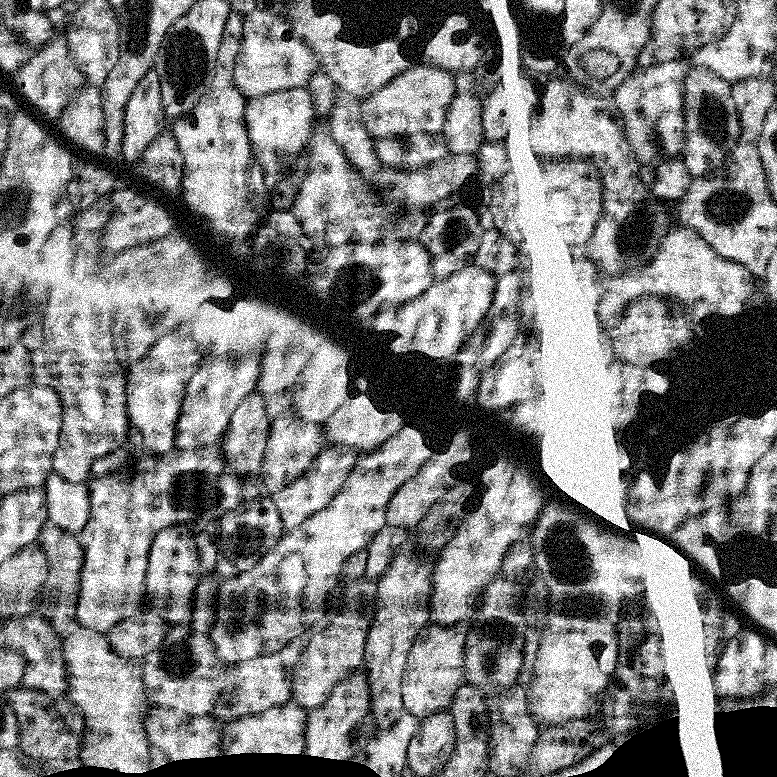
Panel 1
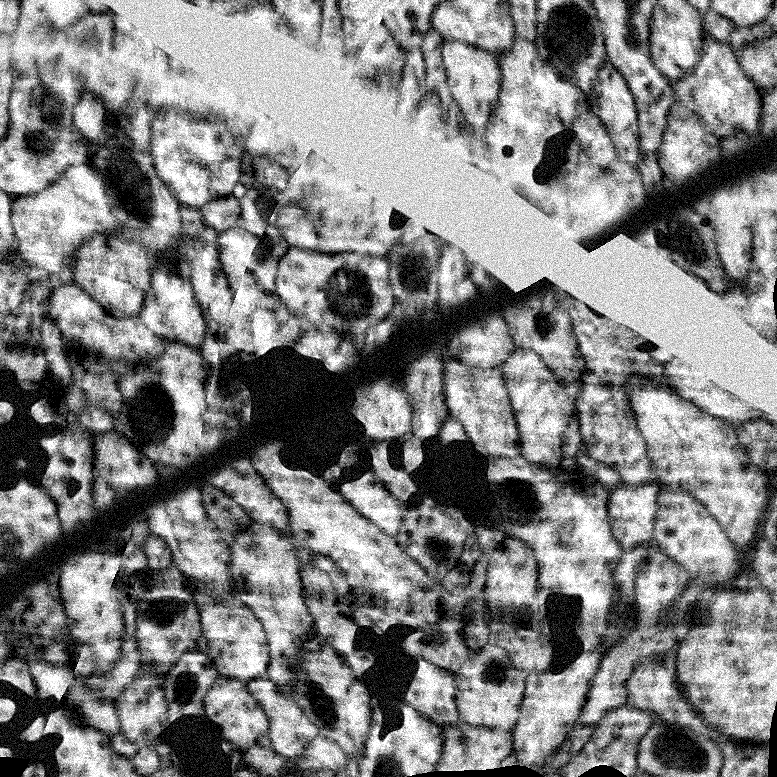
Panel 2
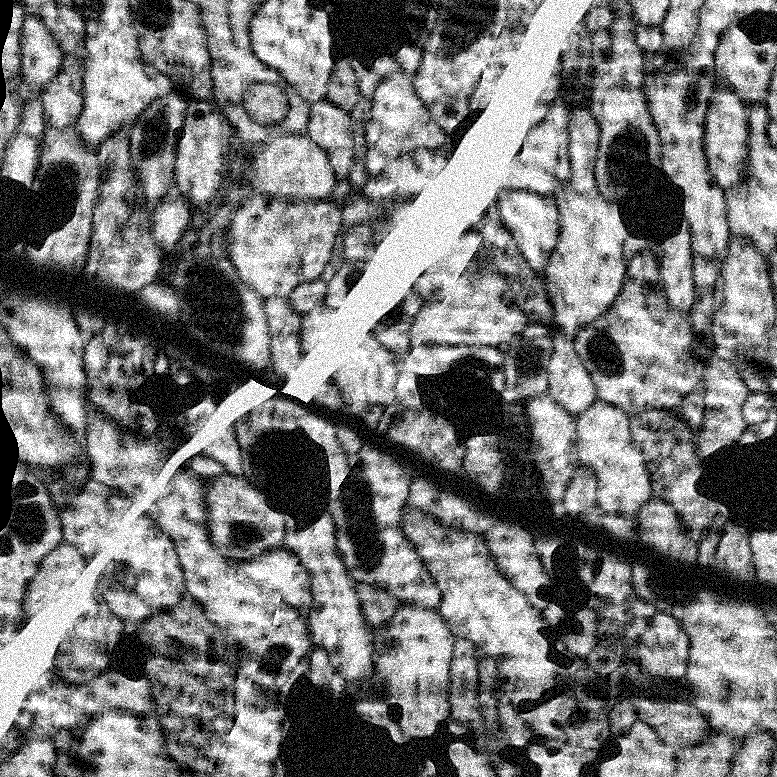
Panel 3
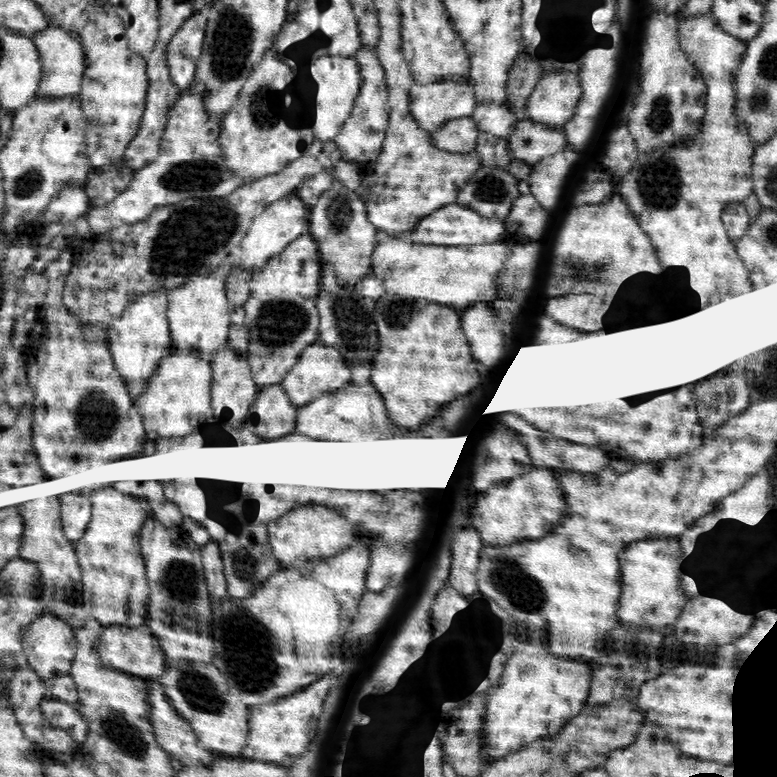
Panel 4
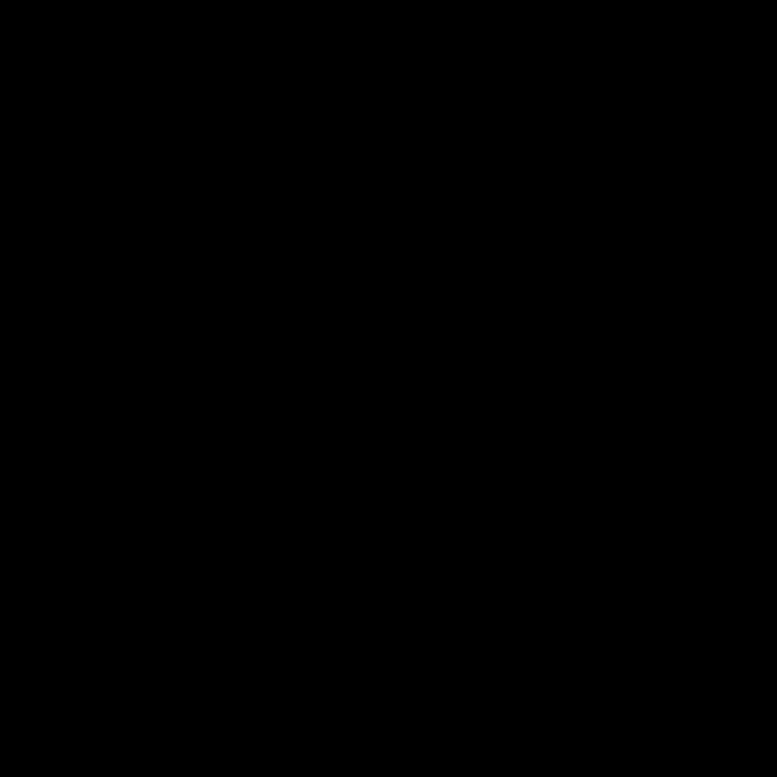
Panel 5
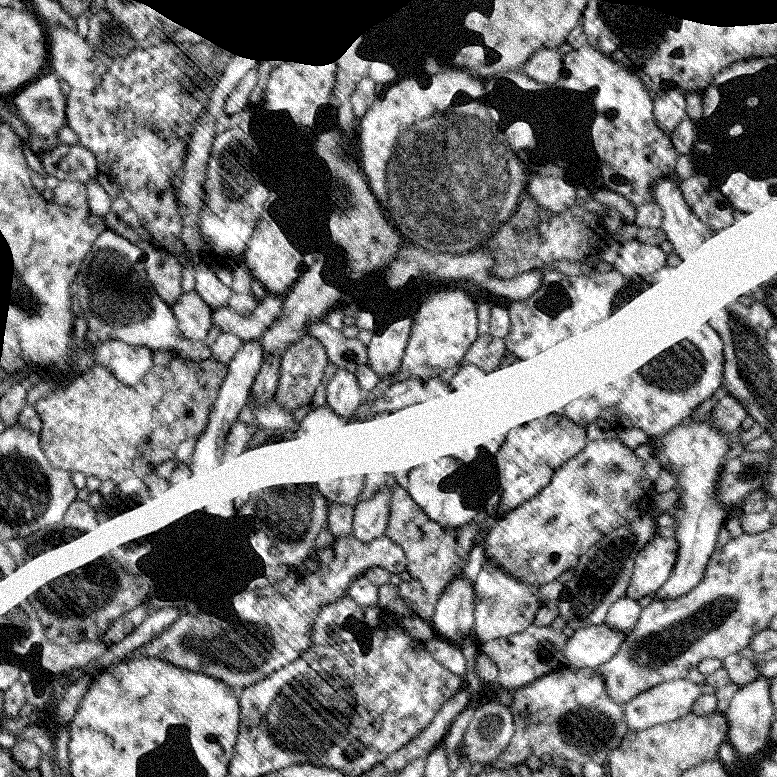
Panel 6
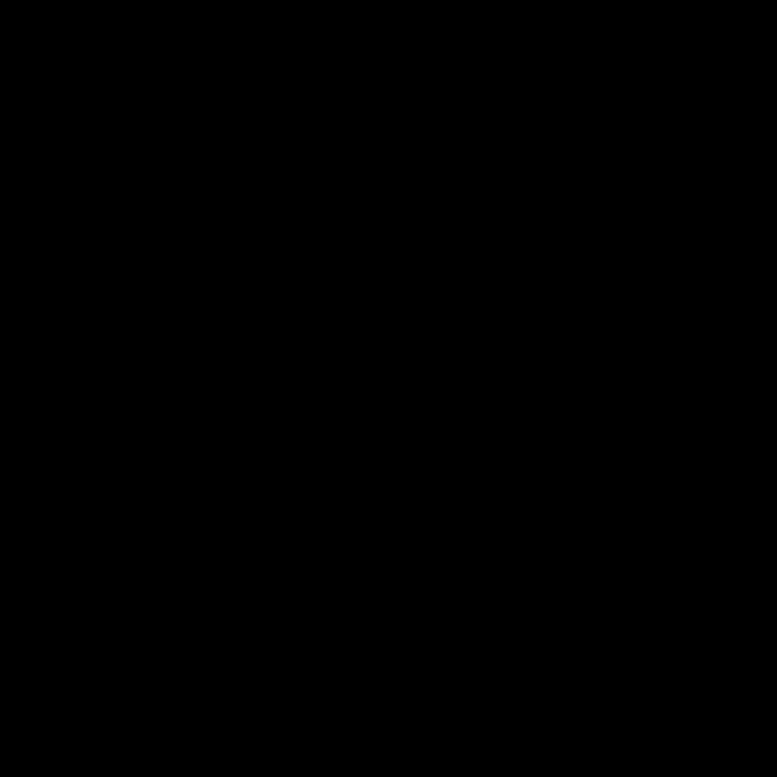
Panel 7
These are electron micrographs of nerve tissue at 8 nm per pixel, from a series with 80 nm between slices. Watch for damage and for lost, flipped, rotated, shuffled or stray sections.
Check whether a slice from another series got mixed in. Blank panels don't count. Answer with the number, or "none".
6

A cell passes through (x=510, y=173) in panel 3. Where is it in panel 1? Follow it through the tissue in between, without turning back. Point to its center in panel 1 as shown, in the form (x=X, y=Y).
(x=269, y=58)

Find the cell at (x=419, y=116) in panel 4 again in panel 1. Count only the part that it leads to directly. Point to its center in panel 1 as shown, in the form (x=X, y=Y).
(x=415, y=102)

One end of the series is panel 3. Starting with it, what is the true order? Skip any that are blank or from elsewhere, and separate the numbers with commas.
3, 2, 1, 4

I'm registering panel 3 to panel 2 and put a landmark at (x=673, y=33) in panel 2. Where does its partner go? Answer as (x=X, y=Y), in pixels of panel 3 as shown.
(x=730, y=141)

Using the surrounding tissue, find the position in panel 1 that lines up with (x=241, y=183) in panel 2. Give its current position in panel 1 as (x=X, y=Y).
(x=485, y=220)

